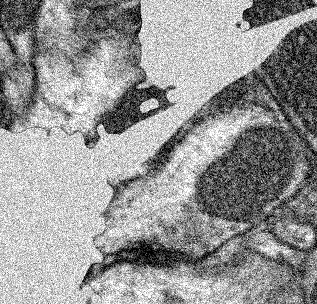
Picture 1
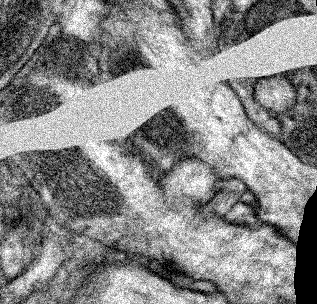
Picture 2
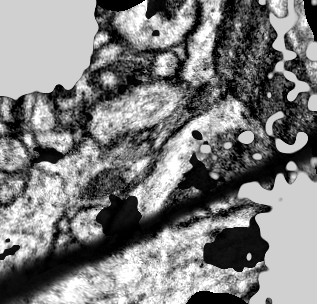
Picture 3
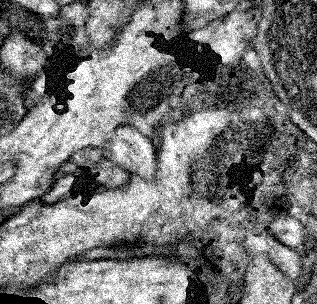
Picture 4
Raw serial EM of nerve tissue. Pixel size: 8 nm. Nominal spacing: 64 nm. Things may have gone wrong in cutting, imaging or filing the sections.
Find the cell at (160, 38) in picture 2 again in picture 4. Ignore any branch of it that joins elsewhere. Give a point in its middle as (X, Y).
(134, 81)

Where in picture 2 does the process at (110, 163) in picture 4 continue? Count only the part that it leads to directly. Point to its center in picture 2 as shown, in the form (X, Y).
(219, 204)

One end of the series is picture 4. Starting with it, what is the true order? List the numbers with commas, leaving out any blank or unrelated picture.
4, 2, 1, 3

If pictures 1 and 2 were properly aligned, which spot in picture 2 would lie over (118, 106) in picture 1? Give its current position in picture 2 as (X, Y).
(183, 124)

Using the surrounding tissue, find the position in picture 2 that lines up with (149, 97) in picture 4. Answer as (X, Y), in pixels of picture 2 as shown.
(153, 126)

